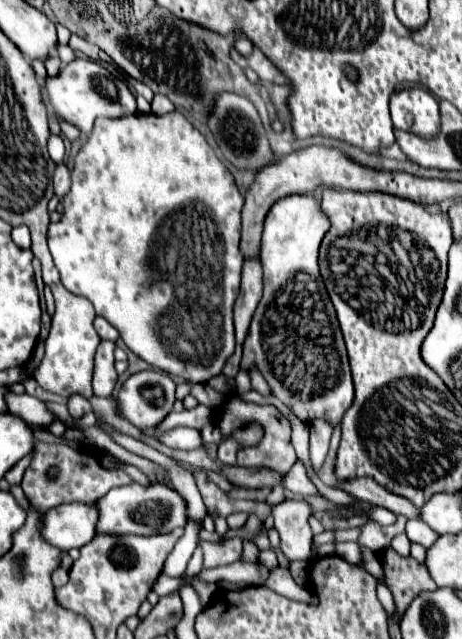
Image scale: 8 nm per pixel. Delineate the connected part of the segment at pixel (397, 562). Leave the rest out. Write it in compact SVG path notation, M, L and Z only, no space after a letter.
M390 547L380 553L380 559L386 571L386 585L396 601L396 621L400 621L410 601L422 591L436 591L436 583L422 563L412 557L400 557Z

